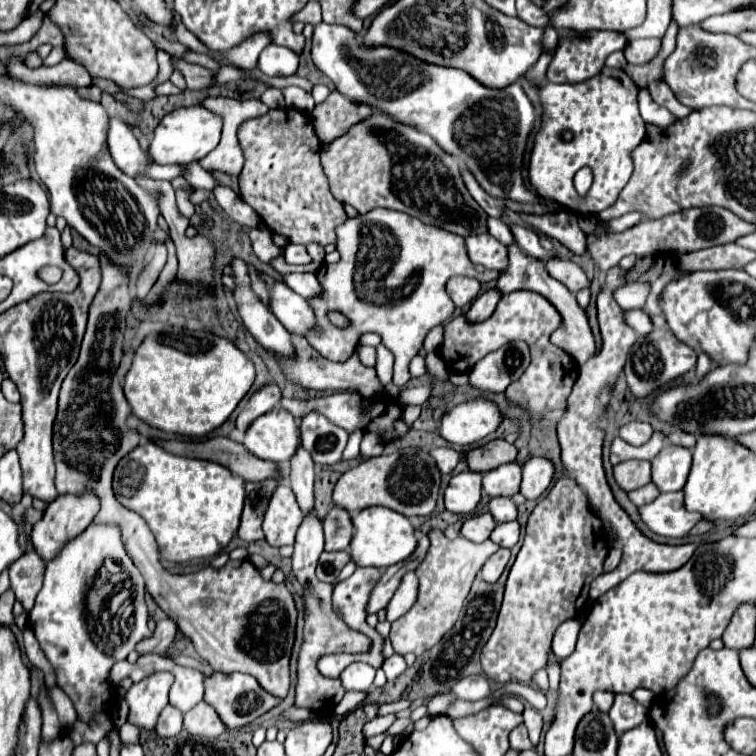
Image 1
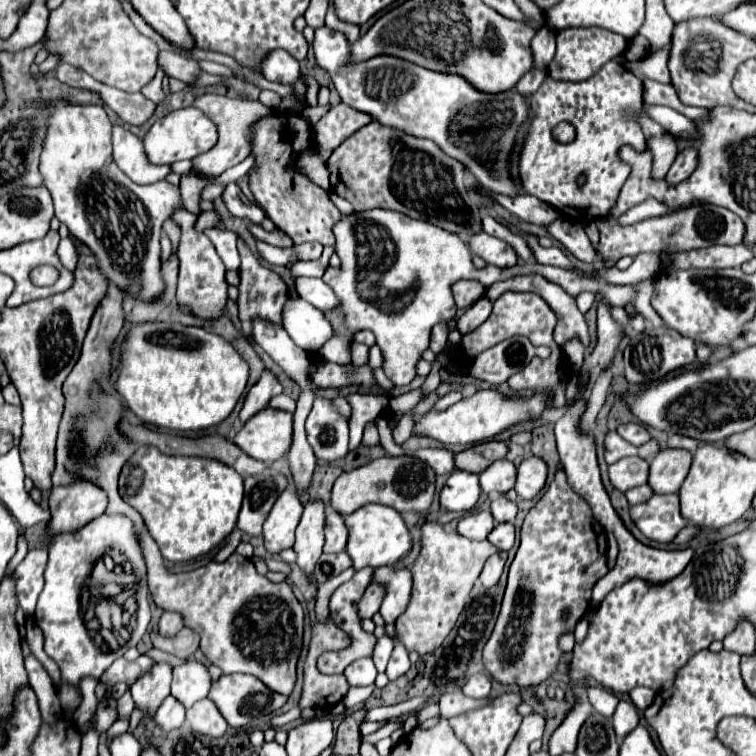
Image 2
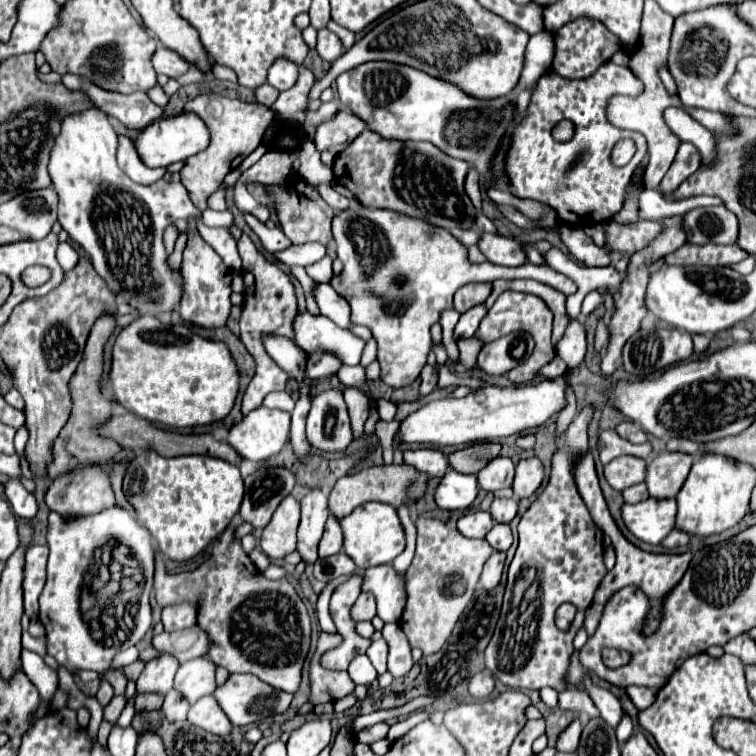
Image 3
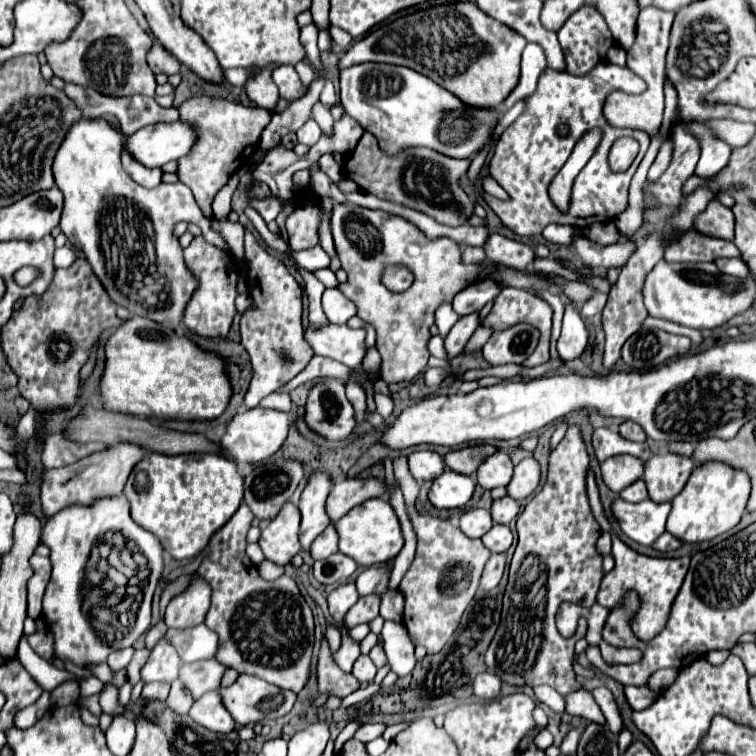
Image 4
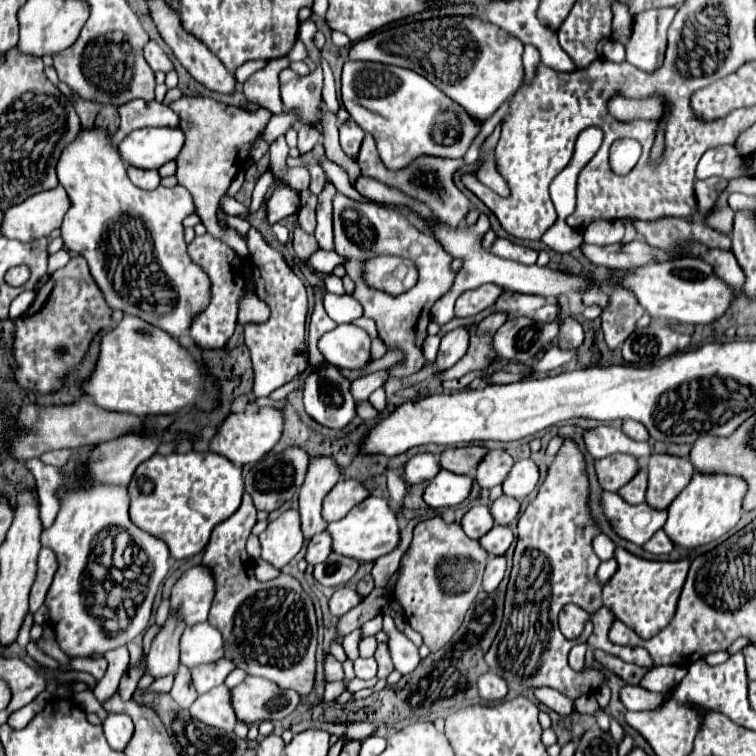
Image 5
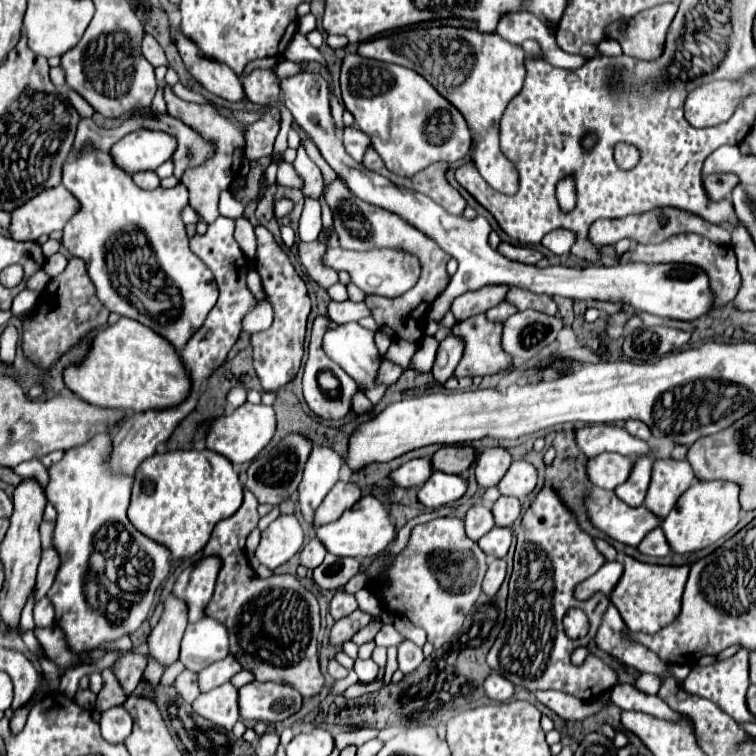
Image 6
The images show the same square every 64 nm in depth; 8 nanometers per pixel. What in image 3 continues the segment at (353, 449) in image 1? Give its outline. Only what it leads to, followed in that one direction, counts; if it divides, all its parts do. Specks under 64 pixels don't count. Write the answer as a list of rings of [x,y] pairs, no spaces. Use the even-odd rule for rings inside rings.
[[[346,388],[344,390],[344,400],[346,400],[348,412],[350,412],[352,434],[354,434],[354,438],[360,438],[362,436],[362,430],[364,430],[364,422],[368,420],[370,410],[372,410],[372,402],[358,388]]]

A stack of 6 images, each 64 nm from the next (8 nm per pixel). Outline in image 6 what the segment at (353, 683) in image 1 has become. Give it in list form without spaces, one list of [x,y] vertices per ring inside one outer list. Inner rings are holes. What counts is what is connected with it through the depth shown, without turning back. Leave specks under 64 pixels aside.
[[[358,658],[356,664],[354,664],[354,670],[356,670],[360,682],[372,682],[378,676],[378,664],[372,658],[370,660],[360,660]]]

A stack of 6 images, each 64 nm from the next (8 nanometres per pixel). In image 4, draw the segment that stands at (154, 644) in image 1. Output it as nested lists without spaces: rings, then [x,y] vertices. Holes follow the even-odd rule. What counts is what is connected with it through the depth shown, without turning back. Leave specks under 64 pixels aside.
[[[194,580],[188,590],[174,598],[164,614],[168,628],[190,628],[204,622],[204,616],[210,606],[210,588],[202,580]]]

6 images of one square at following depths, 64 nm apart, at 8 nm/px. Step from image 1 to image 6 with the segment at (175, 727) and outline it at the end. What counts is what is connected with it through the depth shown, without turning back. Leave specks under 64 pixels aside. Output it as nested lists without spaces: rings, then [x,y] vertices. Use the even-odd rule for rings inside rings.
[[[184,670],[184,672],[176,678],[174,688],[176,688],[178,696],[180,696],[184,702],[192,704],[192,702],[198,698],[198,694],[200,694],[198,684],[196,684],[196,672],[192,672],[192,670]]]

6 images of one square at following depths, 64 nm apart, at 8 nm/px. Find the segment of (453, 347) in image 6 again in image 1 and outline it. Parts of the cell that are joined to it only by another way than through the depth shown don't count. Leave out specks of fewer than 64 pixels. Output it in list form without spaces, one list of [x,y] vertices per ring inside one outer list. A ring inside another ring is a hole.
[[[490,288],[488,292],[480,294],[480,296],[472,302],[470,310],[466,312],[466,318],[468,318],[470,322],[482,322],[482,320],[490,318],[492,312],[496,310],[500,298],[502,298],[500,290],[498,290],[498,288]]]

